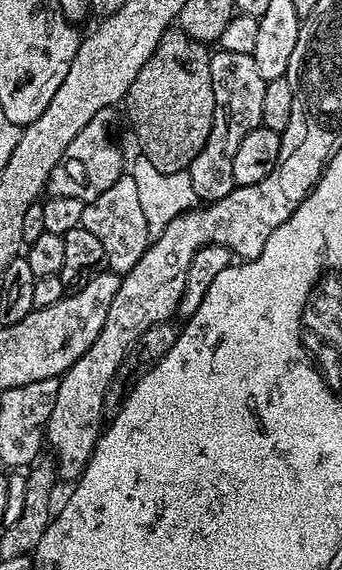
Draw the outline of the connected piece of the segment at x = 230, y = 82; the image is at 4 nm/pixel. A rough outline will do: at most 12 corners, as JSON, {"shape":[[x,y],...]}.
{"shape":[[253,56],[210,58],[214,118],[188,170],[199,202],[236,188],[232,163],[262,124]]}

